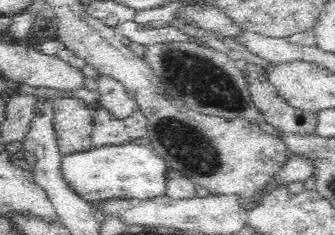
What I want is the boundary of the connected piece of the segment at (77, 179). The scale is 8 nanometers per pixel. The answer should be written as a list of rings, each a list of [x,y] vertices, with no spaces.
[[[126,142],[124,145],[108,145],[74,155],[66,155],[62,161],[66,181],[88,203],[104,198],[152,199],[166,195],[169,184],[169,167],[163,157],[155,154],[150,145]]]

